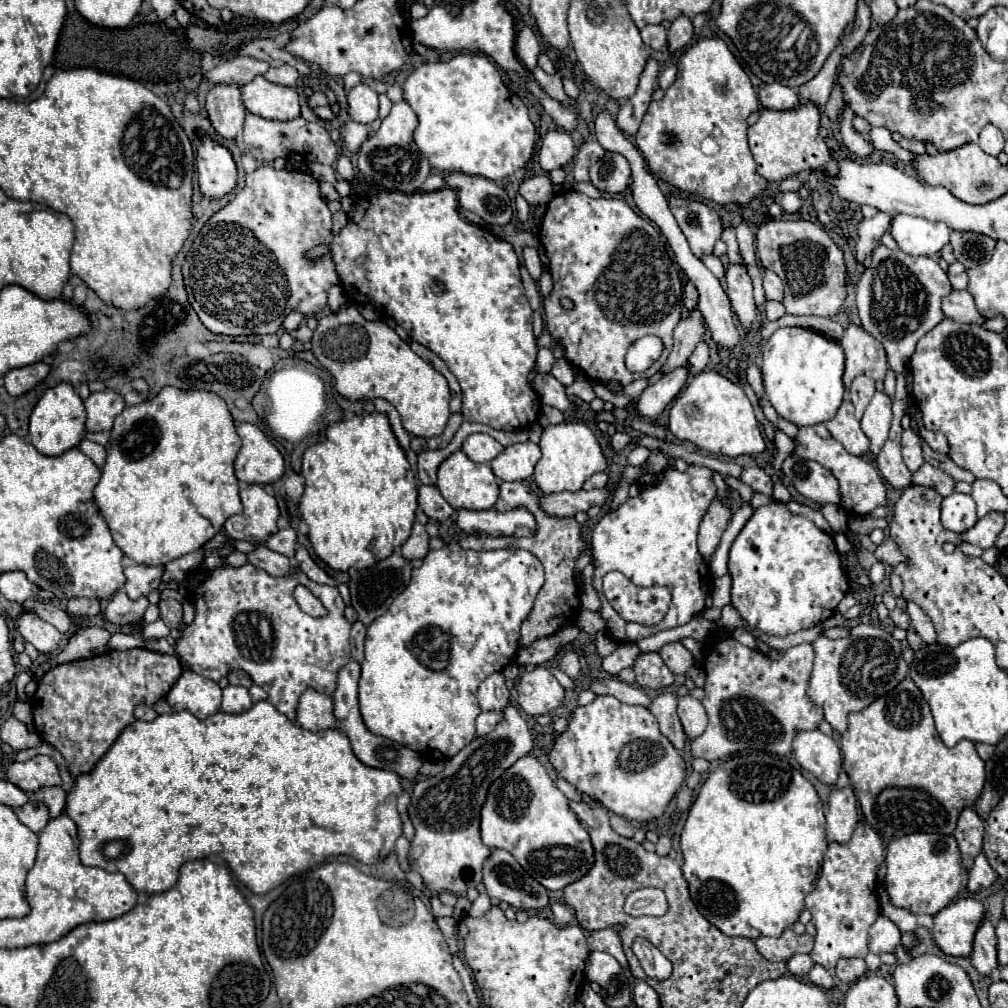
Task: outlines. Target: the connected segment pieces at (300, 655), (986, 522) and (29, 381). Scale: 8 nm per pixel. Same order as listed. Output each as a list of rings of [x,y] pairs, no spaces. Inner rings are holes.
[[[217,534],[217,536],[215,536],[213,540],[209,540],[203,548],[205,548],[205,562],[203,562],[201,568],[203,568],[203,570],[209,570],[209,576],[207,576],[207,578],[193,590],[193,594],[191,594],[191,602],[193,602],[193,606],[197,608],[197,616],[195,616],[193,624],[187,626],[187,628],[183,630],[183,634],[181,634],[181,638],[177,640],[177,648],[175,648],[175,650],[177,650],[179,658],[181,658],[181,664],[189,666],[193,672],[203,674],[205,678],[211,678],[211,680],[215,680],[215,682],[219,682],[219,680],[221,680],[223,676],[227,676],[231,670],[245,670],[245,672],[253,678],[253,682],[255,682],[257,686],[261,686],[261,688],[269,694],[269,702],[271,702],[281,714],[285,714],[289,720],[295,720],[295,710],[297,710],[299,696],[301,696],[307,688],[313,688],[313,690],[317,690],[317,692],[323,692],[323,694],[329,694],[329,696],[331,696],[331,694],[335,692],[335,686],[337,686],[337,672],[339,672],[339,668],[345,666],[345,664],[351,660],[351,648],[349,648],[349,630],[351,630],[351,622],[349,622],[349,620],[345,618],[345,614],[343,614],[345,604],[343,604],[343,600],[341,600],[339,590],[337,590],[335,586],[325,586],[325,584],[311,582],[311,580],[299,570],[297,564],[295,564],[295,570],[293,570],[291,574],[285,574],[283,578],[275,578],[275,576],[267,574],[265,570],[259,570],[259,568],[255,568],[255,566],[251,566],[251,564],[245,564],[245,566],[241,566],[241,568],[225,566],[223,560],[221,560],[221,556],[231,554],[235,548],[233,548],[231,538],[229,538],[229,536],[223,536],[223,534]],[[297,584],[307,586],[307,588],[323,602],[323,606],[327,608],[327,616],[323,616],[323,618],[313,618],[313,616],[301,612],[301,608],[297,606],[297,602],[295,602],[295,598],[293,598],[293,590],[295,590]]]
[[[991,512],[991,514],[985,514],[983,518],[979,518],[971,530],[961,534],[961,538],[965,542],[971,542],[971,544],[987,550],[987,548],[995,546],[995,538],[1003,530],[1003,526],[1005,526],[1005,514],[1003,512]]]
[[[35,362],[23,368],[15,368],[5,374],[5,390],[11,396],[21,396],[27,390],[31,390],[35,384],[39,384],[45,376],[49,374],[49,364],[45,362]]]

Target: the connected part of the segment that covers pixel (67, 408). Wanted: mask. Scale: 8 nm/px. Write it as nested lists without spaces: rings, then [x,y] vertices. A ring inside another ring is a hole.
[[[61,382],[53,388],[47,388],[39,402],[35,404],[31,418],[29,418],[29,438],[31,444],[45,456],[59,456],[65,450],[77,446],[85,438],[85,406],[83,400],[77,396],[71,384]]]

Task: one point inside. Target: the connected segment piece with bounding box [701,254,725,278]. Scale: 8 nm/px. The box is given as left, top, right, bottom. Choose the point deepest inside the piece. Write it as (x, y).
(712, 262)

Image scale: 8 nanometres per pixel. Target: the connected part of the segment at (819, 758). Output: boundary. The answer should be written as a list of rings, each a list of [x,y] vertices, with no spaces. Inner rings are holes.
[[[821,730],[799,732],[793,740],[793,756],[801,764],[801,768],[811,772],[819,782],[823,782],[827,786],[833,786],[837,782],[837,776],[841,772],[841,750],[839,750],[837,742],[831,736],[823,734]]]

